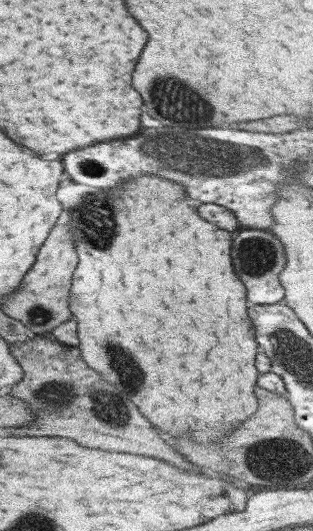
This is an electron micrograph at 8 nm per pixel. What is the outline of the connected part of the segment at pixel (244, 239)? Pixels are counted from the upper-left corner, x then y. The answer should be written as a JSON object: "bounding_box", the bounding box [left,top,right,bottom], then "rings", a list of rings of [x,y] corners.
{"bounding_box":[232,229,286,304],"rings":[[[238,229],[232,235],[232,267],[238,279],[246,287],[246,299],[250,303],[272,304],[283,299],[283,287],[279,284],[278,274],[286,263],[284,246],[270,231]]]}

